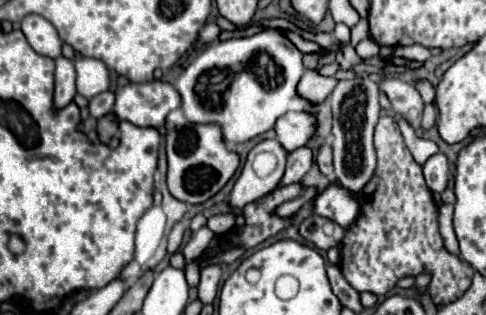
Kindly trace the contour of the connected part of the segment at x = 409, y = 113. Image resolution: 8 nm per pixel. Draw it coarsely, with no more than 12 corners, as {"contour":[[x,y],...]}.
{"contour":[[384,76],[378,88],[392,110],[414,128],[420,126],[424,100],[412,84]]}

